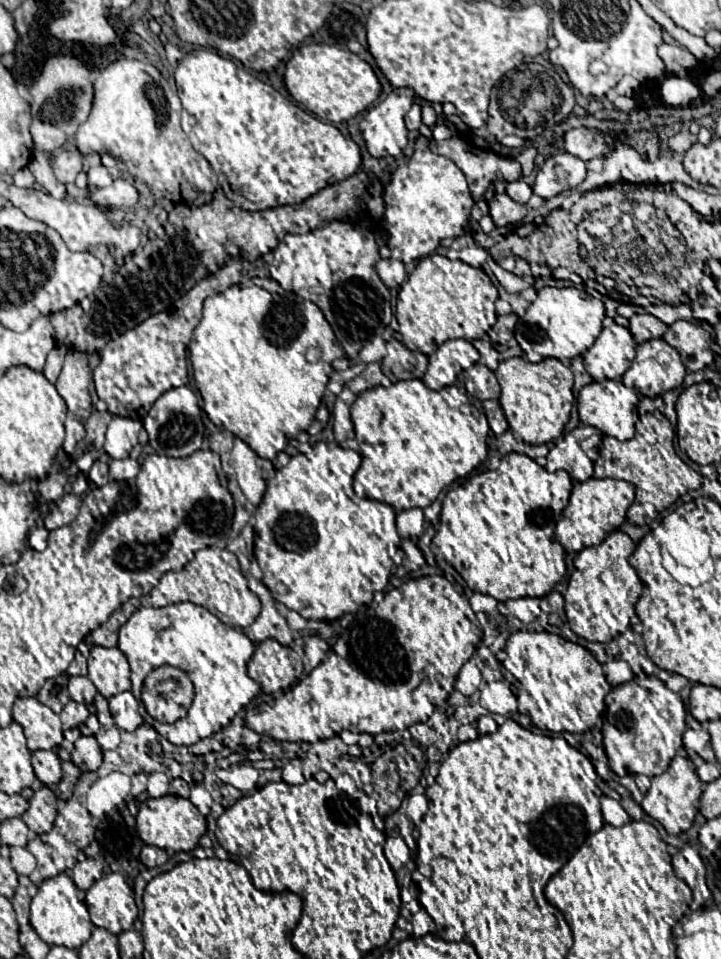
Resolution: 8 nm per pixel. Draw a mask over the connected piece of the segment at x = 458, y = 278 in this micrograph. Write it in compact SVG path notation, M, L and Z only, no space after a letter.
M438 253L428 255L418 261L416 269L398 291L396 319L402 343L412 351L430 355L448 339L482 339L497 321L495 302L498 297L498 289L482 269Z

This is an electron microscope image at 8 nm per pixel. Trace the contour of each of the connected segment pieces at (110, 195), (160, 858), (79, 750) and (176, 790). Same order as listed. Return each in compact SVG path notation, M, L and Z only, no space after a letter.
M116 179L110 187L104 189L96 189L88 195L92 201L96 201L98 205L104 207L134 207L138 203L138 191L132 183L128 183L126 179Z
M144 845L140 852L140 861L148 868L163 865L168 860L165 850L155 846Z
M80 737L74 743L72 751L72 763L80 767L80 771L96 771L102 763L102 749L96 741L96 737Z
M172 779L168 793L180 795L180 797L188 797L188 795L190 795L190 785L188 785L184 779Z

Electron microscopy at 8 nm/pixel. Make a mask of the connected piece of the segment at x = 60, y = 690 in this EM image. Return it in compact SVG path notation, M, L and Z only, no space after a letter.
M58 675L58 677L52 677L50 681L44 683L44 687L38 691L36 699L44 705L48 705L54 713L60 713L62 707L70 701L70 695L68 695L68 677L66 675Z

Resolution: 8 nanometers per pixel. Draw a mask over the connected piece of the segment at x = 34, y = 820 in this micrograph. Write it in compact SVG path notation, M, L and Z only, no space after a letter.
M40 787L38 791L34 791L34 795L28 801L28 809L22 815L22 821L30 827L30 831L34 833L48 833L54 825L56 819L56 795L52 793L52 789L48 787Z

